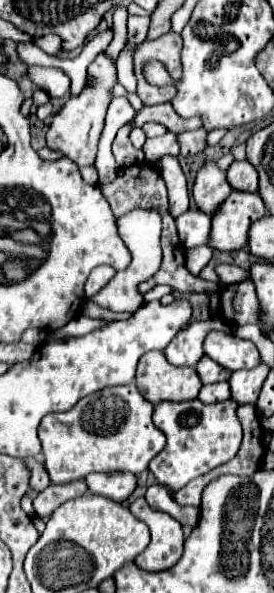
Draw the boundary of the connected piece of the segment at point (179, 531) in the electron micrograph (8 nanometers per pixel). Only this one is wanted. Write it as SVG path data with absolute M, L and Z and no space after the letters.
M139 496L135 502L131 502L129 510L135 518L145 522L151 530L151 542L149 546L135 558L135 564L143 570L167 570L171 568L183 554L183 528L175 518L169 514L163 514L161 510L153 510L145 496Z

